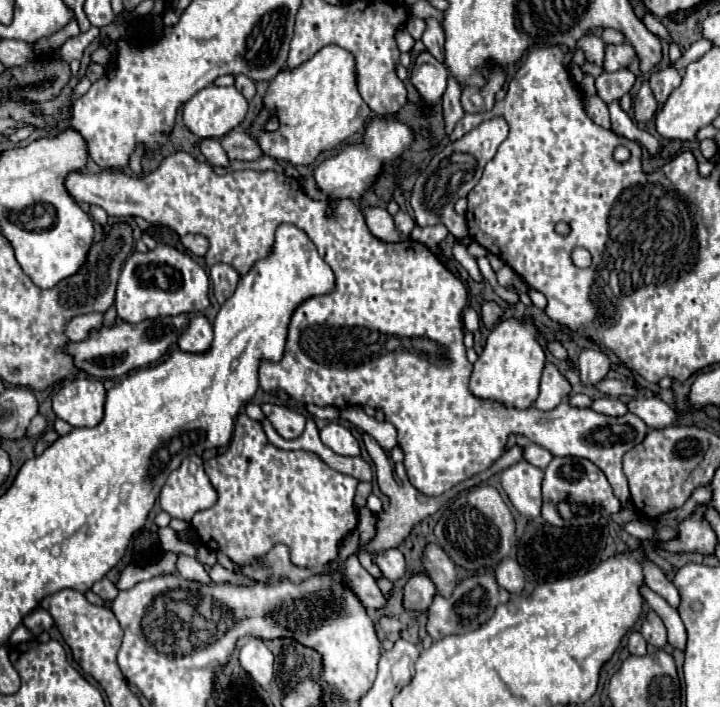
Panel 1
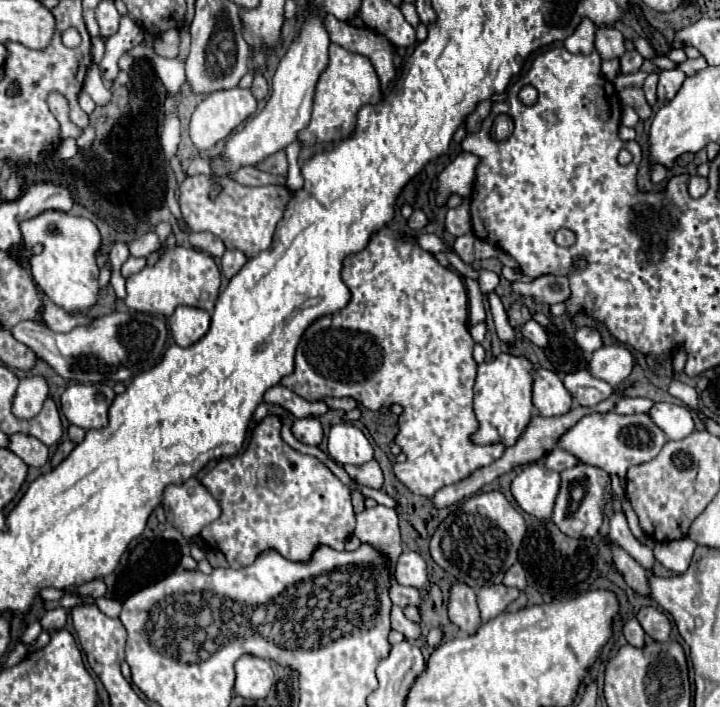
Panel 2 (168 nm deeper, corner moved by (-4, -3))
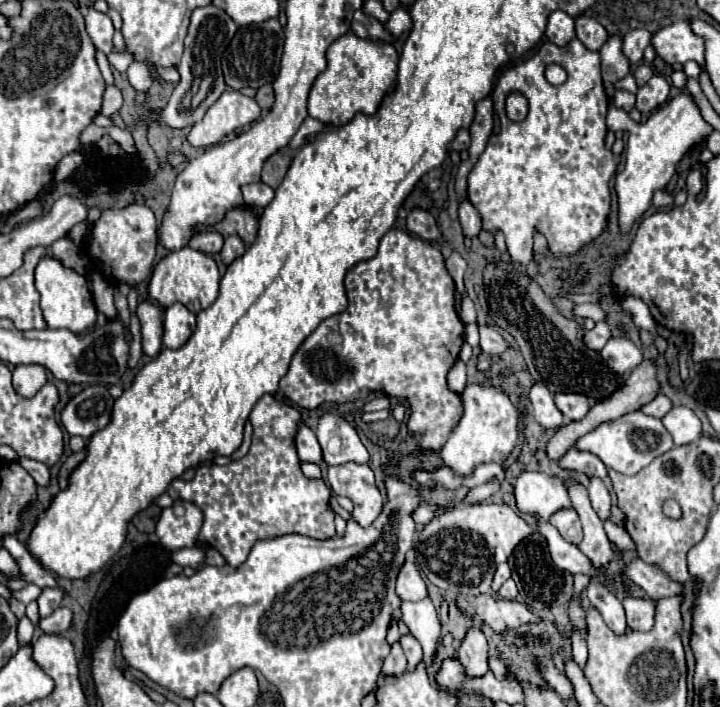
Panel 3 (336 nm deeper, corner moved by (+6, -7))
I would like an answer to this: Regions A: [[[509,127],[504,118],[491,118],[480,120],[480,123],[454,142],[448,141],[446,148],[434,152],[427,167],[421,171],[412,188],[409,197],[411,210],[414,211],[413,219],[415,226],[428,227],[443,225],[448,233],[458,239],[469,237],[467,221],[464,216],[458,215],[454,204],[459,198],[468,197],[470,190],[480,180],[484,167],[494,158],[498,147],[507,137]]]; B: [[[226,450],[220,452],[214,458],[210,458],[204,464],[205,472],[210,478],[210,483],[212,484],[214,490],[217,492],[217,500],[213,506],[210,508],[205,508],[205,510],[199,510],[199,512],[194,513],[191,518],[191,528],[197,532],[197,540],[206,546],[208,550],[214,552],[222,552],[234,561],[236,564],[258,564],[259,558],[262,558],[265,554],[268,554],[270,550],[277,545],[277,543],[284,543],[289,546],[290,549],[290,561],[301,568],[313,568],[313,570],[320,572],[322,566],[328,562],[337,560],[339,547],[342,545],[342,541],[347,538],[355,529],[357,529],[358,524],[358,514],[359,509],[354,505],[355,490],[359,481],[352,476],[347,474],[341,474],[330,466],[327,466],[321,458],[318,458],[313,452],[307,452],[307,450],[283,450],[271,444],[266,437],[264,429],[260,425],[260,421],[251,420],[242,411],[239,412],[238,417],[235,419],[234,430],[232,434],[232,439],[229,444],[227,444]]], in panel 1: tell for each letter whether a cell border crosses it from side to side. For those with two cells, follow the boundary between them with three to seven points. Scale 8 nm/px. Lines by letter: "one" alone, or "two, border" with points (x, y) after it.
A: one
B: one

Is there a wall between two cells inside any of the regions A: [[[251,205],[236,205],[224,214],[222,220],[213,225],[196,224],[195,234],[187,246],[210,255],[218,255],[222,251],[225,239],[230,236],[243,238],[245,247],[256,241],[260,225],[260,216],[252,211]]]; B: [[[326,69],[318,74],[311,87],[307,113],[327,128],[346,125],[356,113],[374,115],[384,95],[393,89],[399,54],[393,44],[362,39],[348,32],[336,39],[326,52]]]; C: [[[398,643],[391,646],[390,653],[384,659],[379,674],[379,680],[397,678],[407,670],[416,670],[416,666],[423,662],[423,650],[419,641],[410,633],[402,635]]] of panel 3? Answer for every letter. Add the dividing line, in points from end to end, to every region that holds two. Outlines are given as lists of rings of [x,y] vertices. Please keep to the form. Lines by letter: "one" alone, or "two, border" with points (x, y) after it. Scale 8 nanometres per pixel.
A: two, border (196, 233), (215, 230), (224, 240)
B: one
C: two, border (399, 642), (406, 657), (407, 669)

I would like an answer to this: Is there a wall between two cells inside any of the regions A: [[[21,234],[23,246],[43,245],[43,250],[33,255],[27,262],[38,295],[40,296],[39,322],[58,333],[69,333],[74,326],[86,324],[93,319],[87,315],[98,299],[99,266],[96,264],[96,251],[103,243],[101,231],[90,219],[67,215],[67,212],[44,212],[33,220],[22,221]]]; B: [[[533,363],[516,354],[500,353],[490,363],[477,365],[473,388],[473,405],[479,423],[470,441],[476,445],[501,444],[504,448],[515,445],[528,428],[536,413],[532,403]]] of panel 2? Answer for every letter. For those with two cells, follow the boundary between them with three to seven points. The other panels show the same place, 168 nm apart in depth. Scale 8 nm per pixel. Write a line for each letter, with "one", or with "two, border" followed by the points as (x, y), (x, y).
A: two, border (36, 286), (54, 304), (69, 313), (86, 314)
B: one

